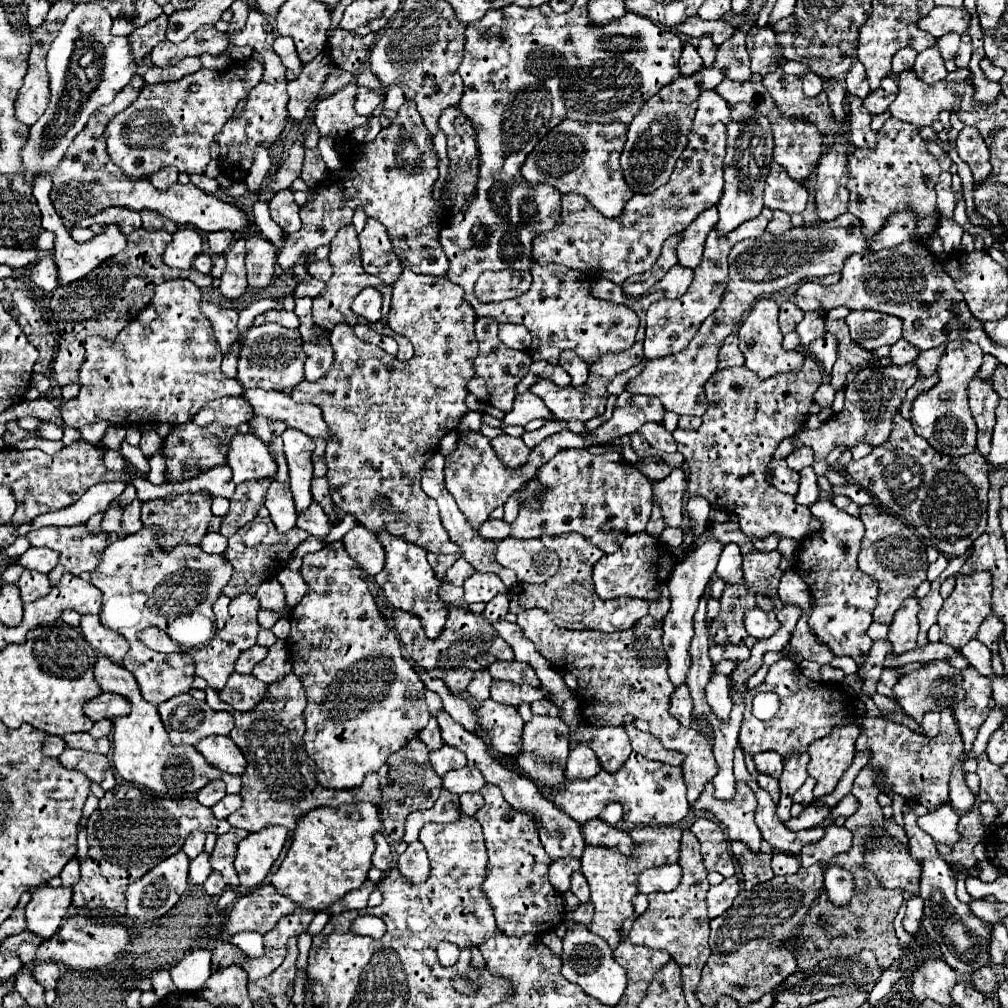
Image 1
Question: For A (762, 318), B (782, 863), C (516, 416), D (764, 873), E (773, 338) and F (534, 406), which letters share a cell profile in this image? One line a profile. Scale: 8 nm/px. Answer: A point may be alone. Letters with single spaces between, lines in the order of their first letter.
A E
B
C F
D

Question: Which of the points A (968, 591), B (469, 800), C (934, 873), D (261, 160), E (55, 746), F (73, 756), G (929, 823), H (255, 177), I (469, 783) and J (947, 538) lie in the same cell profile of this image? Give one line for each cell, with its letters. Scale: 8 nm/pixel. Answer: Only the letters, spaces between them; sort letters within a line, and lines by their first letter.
A
B
C
D H
E
F
G
I
J

